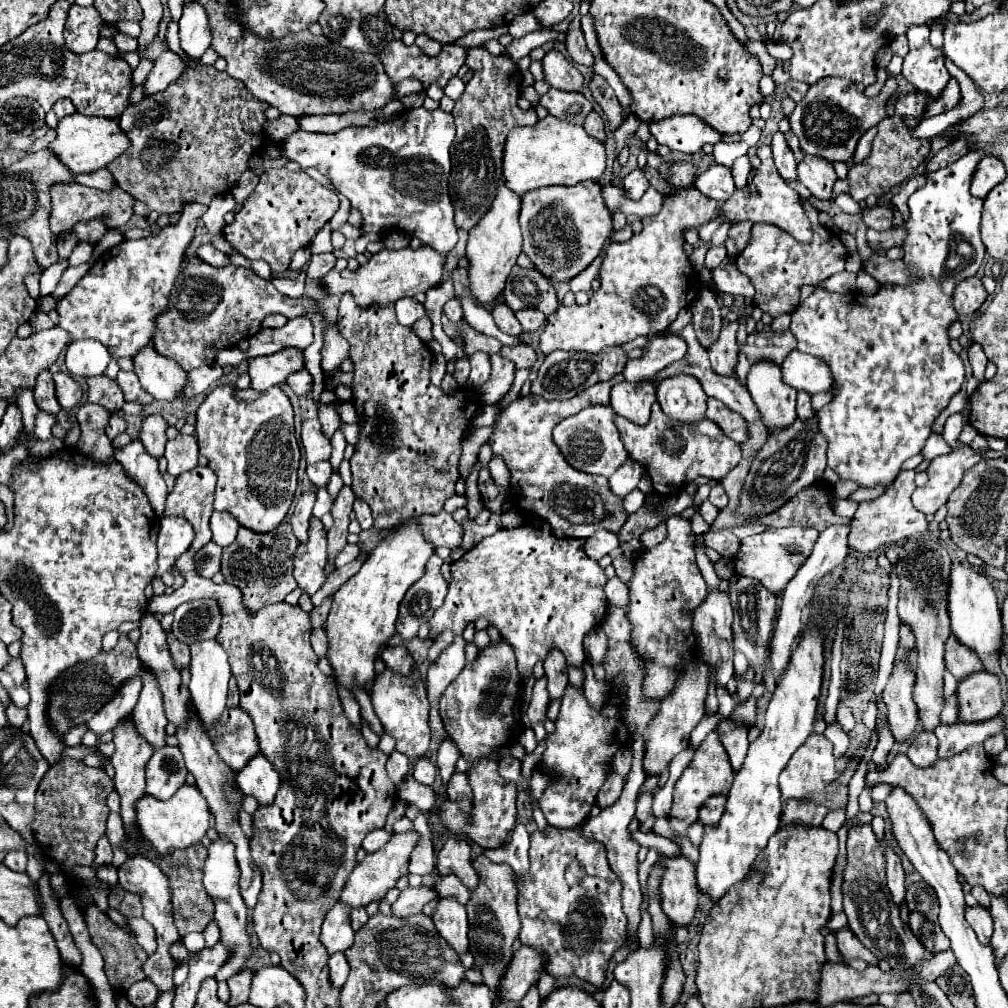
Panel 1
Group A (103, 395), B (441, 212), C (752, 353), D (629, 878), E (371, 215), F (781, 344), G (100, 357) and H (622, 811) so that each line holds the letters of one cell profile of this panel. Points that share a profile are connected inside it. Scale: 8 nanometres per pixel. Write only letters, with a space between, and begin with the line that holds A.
A
B E
C F
D H
G

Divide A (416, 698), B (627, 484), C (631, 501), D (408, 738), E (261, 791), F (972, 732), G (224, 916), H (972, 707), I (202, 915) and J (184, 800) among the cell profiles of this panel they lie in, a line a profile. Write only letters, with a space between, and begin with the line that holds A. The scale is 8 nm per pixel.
A D
B
C
E
F
G
H
I
J

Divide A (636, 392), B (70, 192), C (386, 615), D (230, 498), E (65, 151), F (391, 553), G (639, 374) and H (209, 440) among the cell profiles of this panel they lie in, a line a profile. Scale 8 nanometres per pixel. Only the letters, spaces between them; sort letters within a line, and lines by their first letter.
A
B
C F
D H
E
G

